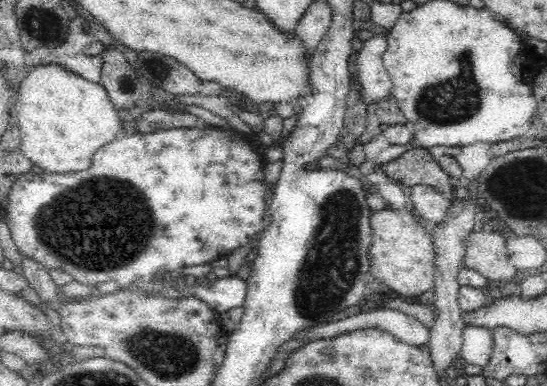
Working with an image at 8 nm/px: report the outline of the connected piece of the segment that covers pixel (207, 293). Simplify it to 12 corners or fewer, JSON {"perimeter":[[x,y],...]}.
{"perimeter":[[239,276],[211,285],[199,280],[186,295],[220,314],[243,307],[247,288]]}

